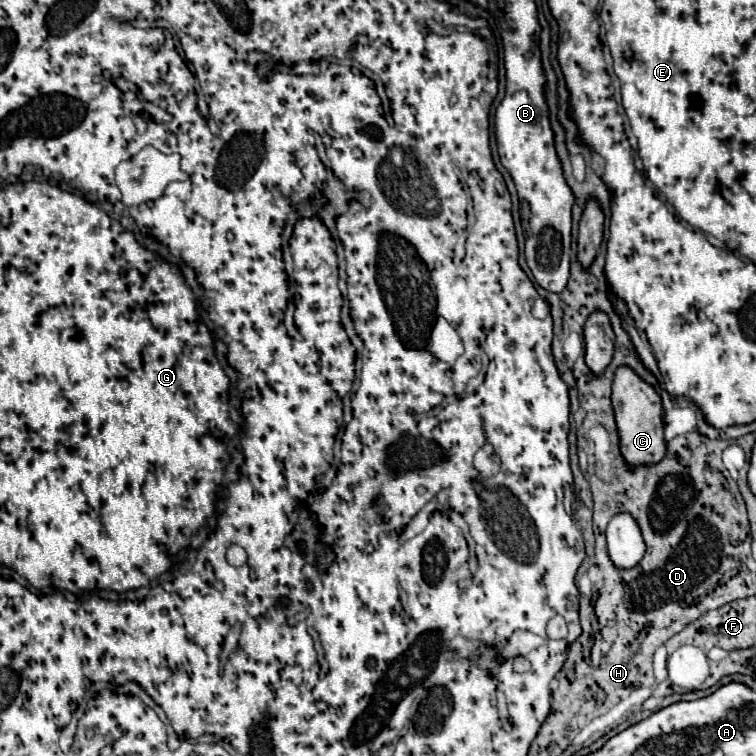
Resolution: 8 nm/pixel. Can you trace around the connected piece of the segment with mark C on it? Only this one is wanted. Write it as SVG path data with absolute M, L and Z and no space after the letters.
M619 366L613 380L613 408L617 430L621 436L621 454L629 466L657 464L665 456L663 440L663 406L661 396L651 384L641 380L631 366Z

